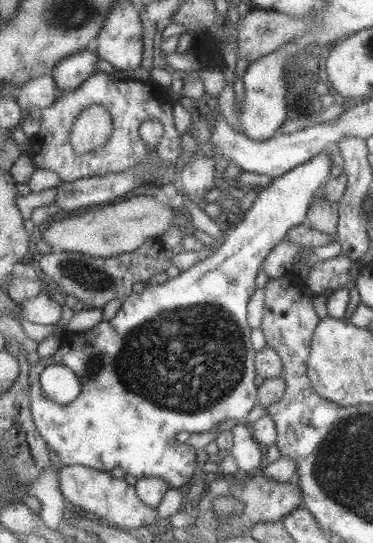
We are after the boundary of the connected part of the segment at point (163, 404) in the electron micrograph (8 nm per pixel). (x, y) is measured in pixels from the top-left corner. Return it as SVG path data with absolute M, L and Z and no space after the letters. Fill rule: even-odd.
M326 151L320 152L312 159L296 165L292 169L286 171L282 175L275 177L272 181L257 189L257 195L251 206L246 210L239 222L235 226L230 227L226 231L226 236L222 244L213 253L201 263L198 262L192 265L189 269L179 273L174 279L167 280L161 285L147 286L143 291L136 295L131 293L121 301L120 309L108 322L100 321L98 325L94 325L89 331L82 331L74 333L74 348L70 344L70 331L66 333L66 340L59 346L57 351L50 355L48 358L35 359L30 362L29 366L29 397L30 397L30 413L34 427L40 434L40 437L45 441L45 444L52 449L58 459L64 466L68 465L83 465L84 467L97 469L98 471L108 472L114 467L120 467L128 475L132 475L135 479L142 477L156 477L168 485L169 488L179 488L181 485L188 483L191 475L198 465L195 460L195 449L186 443L180 443L176 440L176 434L180 431L187 431L190 433L202 433L208 431L226 419L237 419L238 421L245 421L248 411L252 409L254 402L257 401L257 387L254 385L254 377L256 372L254 369L255 351L250 344L250 327L246 322L246 303L248 303L250 296L257 291L254 279L261 269L261 262L268 256L269 251L278 244L278 242L286 237L286 232L295 225L302 224L305 215L315 197L318 188L328 180L330 177L330 159ZM60 363L71 369L78 380L81 381L80 394L66 405L55 403L48 400L48 397L43 395L39 385L39 375L47 365Z

